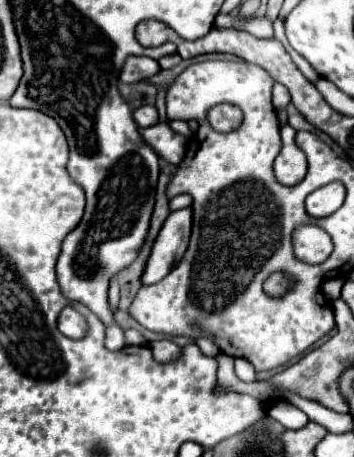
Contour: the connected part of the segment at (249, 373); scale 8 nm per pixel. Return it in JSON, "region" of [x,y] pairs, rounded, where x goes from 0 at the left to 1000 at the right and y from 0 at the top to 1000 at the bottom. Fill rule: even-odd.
{"region":[[[667,783],[661,792],[667,821],[692,836],[723,832],[723,812],[695,786]]]}

